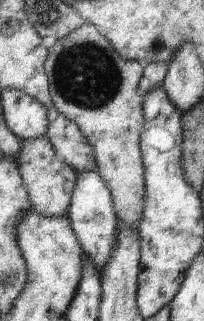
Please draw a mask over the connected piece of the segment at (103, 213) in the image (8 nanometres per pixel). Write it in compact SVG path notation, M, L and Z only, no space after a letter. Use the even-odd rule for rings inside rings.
M94 171L74 172L74 188L70 195L70 204L66 209L66 218L70 221L77 244L87 259L98 269L110 258L115 240L117 220L109 190L103 180Z

